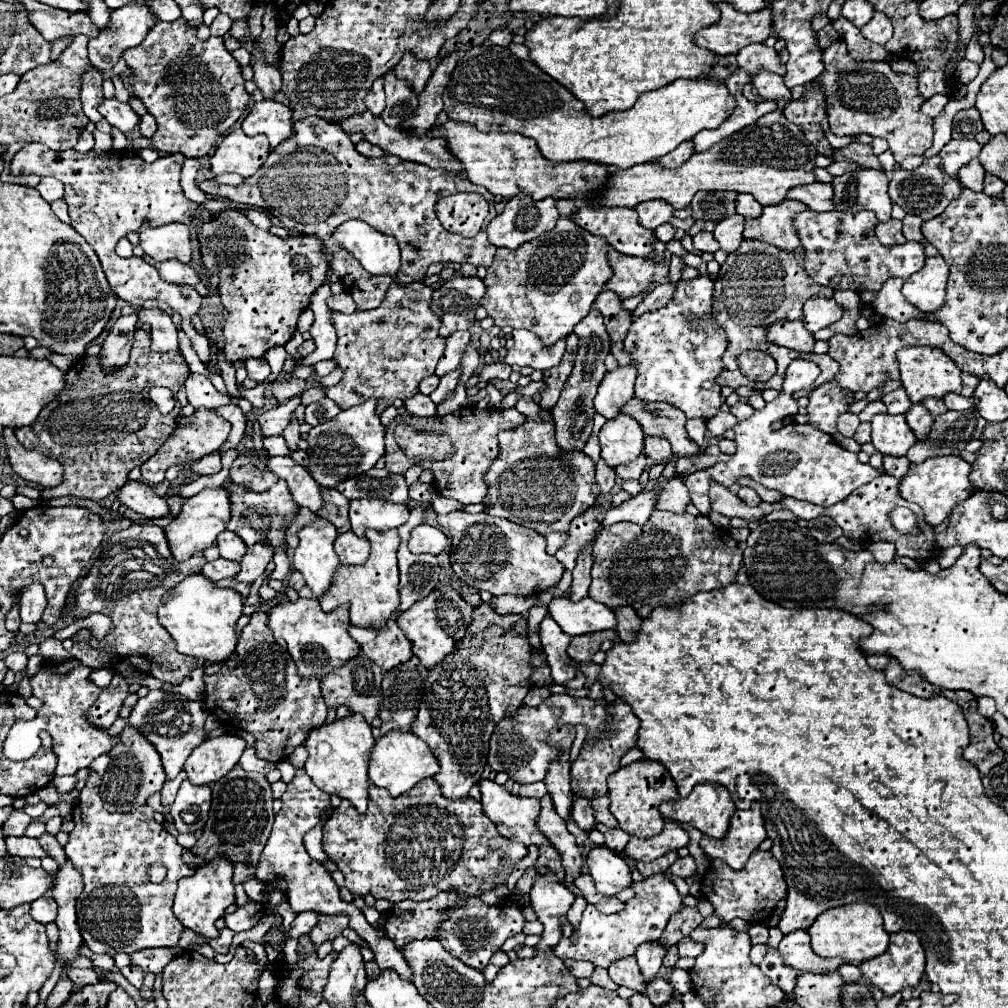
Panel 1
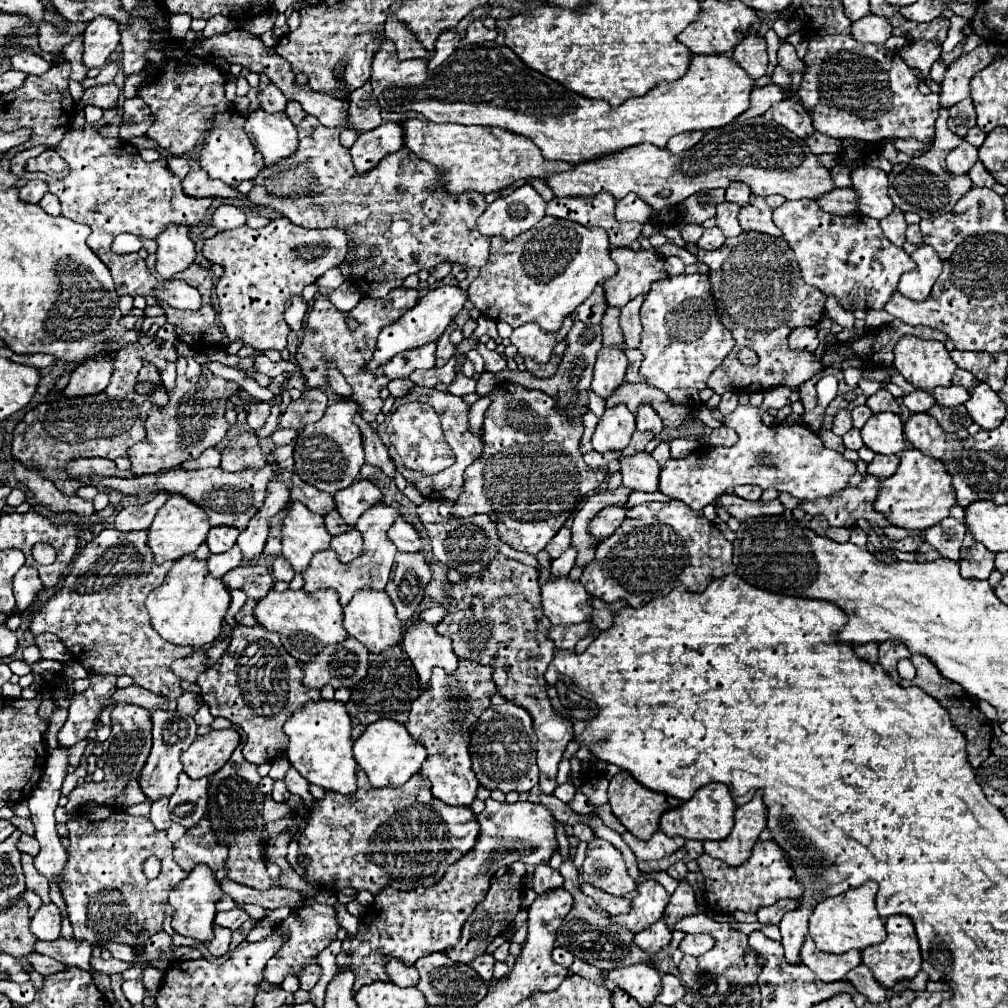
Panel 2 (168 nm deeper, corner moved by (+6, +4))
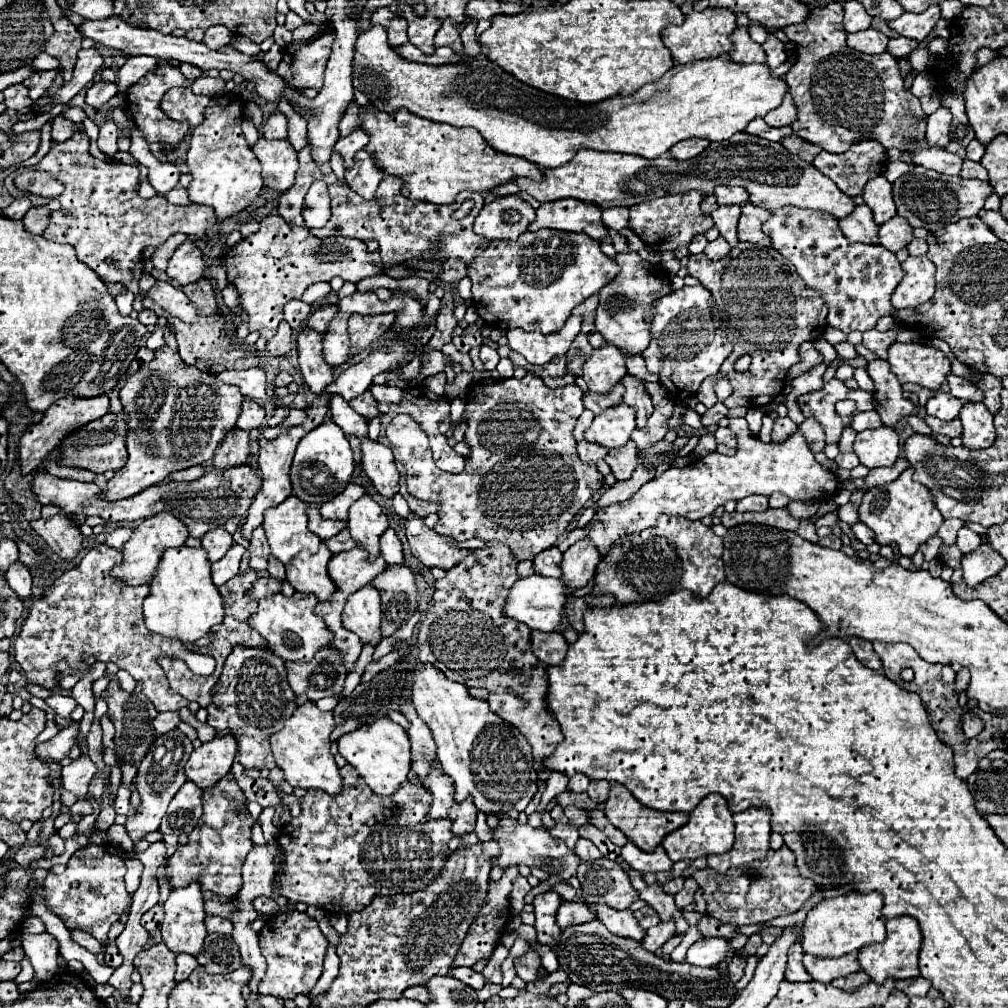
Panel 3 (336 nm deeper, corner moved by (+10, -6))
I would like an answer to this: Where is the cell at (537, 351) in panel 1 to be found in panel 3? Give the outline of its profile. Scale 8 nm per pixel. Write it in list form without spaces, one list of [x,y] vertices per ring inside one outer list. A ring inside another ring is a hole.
[[[570,316],[560,332],[554,332],[548,336],[538,334],[538,332],[526,332],[526,330],[510,330],[506,332],[508,346],[514,352],[522,354],[530,364],[542,366],[550,362],[554,356],[566,354],[572,340],[580,332],[580,322],[582,318]]]

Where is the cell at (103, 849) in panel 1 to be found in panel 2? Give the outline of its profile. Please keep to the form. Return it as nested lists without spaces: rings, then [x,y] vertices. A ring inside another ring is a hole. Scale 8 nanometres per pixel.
[[[108,806],[86,808],[80,816],[68,822],[68,830],[70,856],[66,872],[62,874],[60,892],[76,940],[86,940],[90,944],[114,940],[144,946],[152,934],[162,930],[168,892],[188,876],[188,872],[174,862],[174,844],[166,838],[166,832],[156,830],[148,818],[130,816],[120,808]],[[150,854],[158,854],[162,862],[162,872],[154,880],[148,880],[142,870],[142,864]],[[136,922],[146,926],[140,936],[128,932],[128,926]]]

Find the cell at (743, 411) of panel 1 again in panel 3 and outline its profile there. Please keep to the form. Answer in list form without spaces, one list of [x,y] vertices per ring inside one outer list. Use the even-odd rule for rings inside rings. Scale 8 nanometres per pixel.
[[[718,402],[716,406],[708,408],[708,412],[702,416],[702,424],[706,424],[706,426],[718,424],[718,422],[722,422],[726,416],[728,416],[728,408],[726,408],[722,402]]]

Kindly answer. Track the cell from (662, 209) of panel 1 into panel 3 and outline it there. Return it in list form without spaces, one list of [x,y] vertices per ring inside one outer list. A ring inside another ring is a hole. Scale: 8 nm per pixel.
[[[616,206],[616,208],[604,210],[602,220],[612,230],[624,230],[624,228],[628,228],[628,208],[626,206]]]

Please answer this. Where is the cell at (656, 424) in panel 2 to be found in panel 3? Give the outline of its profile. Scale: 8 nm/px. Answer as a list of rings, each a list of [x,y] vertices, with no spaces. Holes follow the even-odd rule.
[[[626,374],[622,378],[622,384],[626,386],[626,392],[624,392],[624,402],[636,410],[636,428],[644,428],[646,426],[646,420],[650,418],[652,414],[652,400],[644,388],[644,382],[636,376],[630,376]]]

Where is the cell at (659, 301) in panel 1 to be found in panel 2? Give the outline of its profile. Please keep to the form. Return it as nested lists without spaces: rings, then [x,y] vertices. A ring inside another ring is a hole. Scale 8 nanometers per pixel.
[[[642,296],[634,298],[632,302],[628,302],[622,308],[620,328],[624,332],[624,346],[626,348],[638,348],[638,344],[640,344],[640,316],[638,316],[638,310],[640,310],[642,300],[644,300]]]

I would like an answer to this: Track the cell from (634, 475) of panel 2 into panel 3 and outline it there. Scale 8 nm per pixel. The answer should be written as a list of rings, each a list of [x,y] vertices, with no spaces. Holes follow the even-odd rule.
[[[630,440],[626,446],[622,446],[618,450],[610,450],[604,460],[612,468],[612,474],[616,476],[616,480],[628,480],[630,474],[638,466],[638,450],[636,450],[636,444]]]

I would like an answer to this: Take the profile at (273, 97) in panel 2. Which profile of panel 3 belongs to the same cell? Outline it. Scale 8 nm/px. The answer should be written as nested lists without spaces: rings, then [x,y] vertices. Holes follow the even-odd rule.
[[[272,112],[262,124],[262,134],[266,138],[288,138],[288,134],[286,134],[286,116],[282,112]]]

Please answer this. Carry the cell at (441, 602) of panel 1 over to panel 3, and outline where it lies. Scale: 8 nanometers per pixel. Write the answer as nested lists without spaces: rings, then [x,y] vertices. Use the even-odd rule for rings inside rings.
[[[418,662],[414,668],[412,706],[430,726],[442,772],[454,780],[454,798],[462,800],[472,796],[476,808],[486,814],[504,814],[508,810],[524,812],[538,788],[526,738],[522,738],[510,722],[504,724],[504,720],[488,708],[488,702],[472,698],[466,686],[448,680],[430,662]]]

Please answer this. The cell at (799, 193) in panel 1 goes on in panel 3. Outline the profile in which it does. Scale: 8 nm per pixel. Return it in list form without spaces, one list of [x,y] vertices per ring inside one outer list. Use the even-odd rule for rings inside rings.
[[[860,204],[846,218],[838,220],[840,230],[850,242],[878,244],[878,226],[872,220],[872,210],[866,204]]]

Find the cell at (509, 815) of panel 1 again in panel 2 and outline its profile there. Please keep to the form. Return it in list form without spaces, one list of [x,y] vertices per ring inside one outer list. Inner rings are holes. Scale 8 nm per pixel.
[[[486,800],[486,808],[478,814],[480,834],[468,856],[454,862],[438,884],[430,888],[414,888],[408,892],[384,888],[376,894],[374,904],[360,916],[356,936],[346,936],[342,952],[336,956],[338,968],[350,968],[356,976],[354,994],[360,986],[372,982],[390,982],[386,976],[386,956],[402,960],[402,964],[414,964],[418,958],[444,952],[458,944],[462,924],[484,900],[490,880],[500,866],[510,866],[516,860],[526,864],[546,864],[558,850],[556,820],[542,804],[532,802],[496,802]],[[478,858],[478,860],[476,860]]]

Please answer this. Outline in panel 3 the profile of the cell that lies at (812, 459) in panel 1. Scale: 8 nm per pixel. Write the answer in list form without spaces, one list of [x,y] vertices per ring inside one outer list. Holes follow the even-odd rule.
[[[730,418],[728,428],[738,438],[738,452],[732,458],[722,454],[708,454],[684,468],[668,468],[660,476],[646,482],[630,500],[608,506],[594,514],[596,526],[588,536],[594,540],[598,550],[602,550],[602,556],[624,534],[654,526],[660,514],[700,520],[704,516],[710,516],[718,506],[724,506],[728,500],[740,500],[752,494],[770,496],[774,492],[782,492],[790,500],[806,502],[806,500],[824,500],[840,488],[838,478],[816,462],[814,452],[808,448],[800,432],[792,434],[788,440],[780,444],[776,442],[766,444],[750,432],[748,422],[744,418]]]

